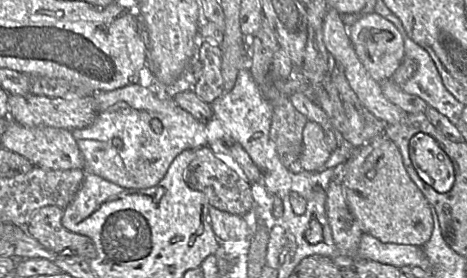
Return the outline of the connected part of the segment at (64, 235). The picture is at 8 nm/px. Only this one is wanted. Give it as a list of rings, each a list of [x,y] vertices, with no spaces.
[[[54,205],[40,208],[25,226],[27,232],[57,255],[78,256],[88,261],[94,259],[96,248],[93,241],[63,227],[63,209]]]

